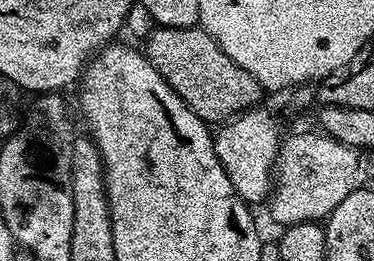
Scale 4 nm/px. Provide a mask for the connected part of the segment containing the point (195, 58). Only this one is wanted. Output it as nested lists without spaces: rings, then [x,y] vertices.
[[[161,25],[152,30],[146,38],[146,56],[150,64],[156,68],[158,75],[174,87],[174,91],[198,115],[198,119],[207,121],[209,126],[216,127],[225,121],[231,121],[248,109],[257,108],[266,96],[263,85],[250,75],[218,43],[205,29],[199,27],[166,27]]]

